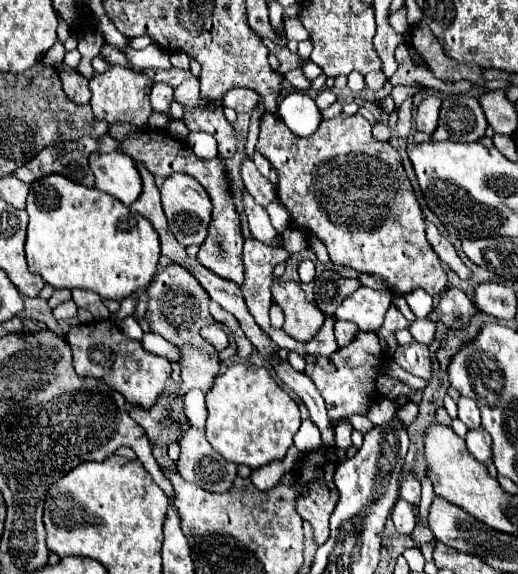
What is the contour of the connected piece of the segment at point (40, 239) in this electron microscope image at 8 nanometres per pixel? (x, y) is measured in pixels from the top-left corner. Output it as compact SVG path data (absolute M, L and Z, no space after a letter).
M48 175L30 185L26 211L30 217L26 237L28 267L32 273L42 275L42 279L54 289L88 289L98 293L102 299L120 301L130 297L134 291L148 287L156 275L160 241L152 223L146 217L132 213L122 201L98 189L78 185L64 175Z

